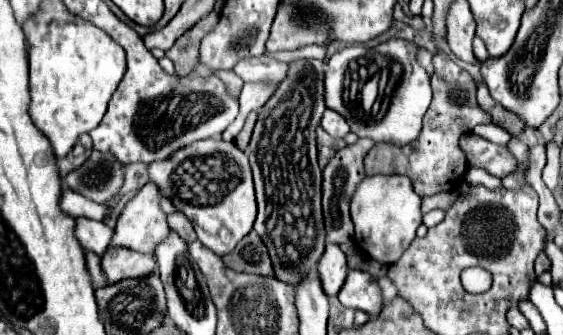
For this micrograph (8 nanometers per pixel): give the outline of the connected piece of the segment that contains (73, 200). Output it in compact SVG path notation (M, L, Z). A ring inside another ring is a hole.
M62 185L62 201L60 201L60 207L66 215L70 217L88 217L88 219L96 219L96 221L102 221L104 215L106 215L106 205L98 205L98 203L92 203L92 199L84 199L76 193L72 193L68 187Z

